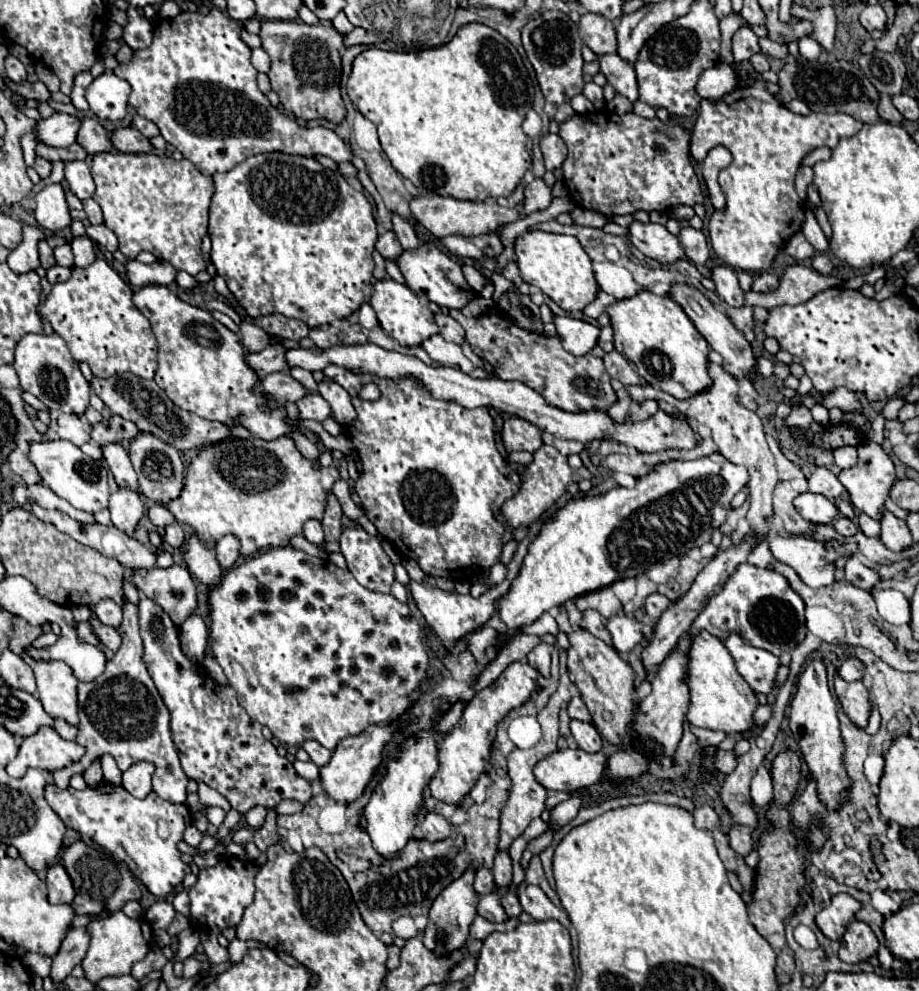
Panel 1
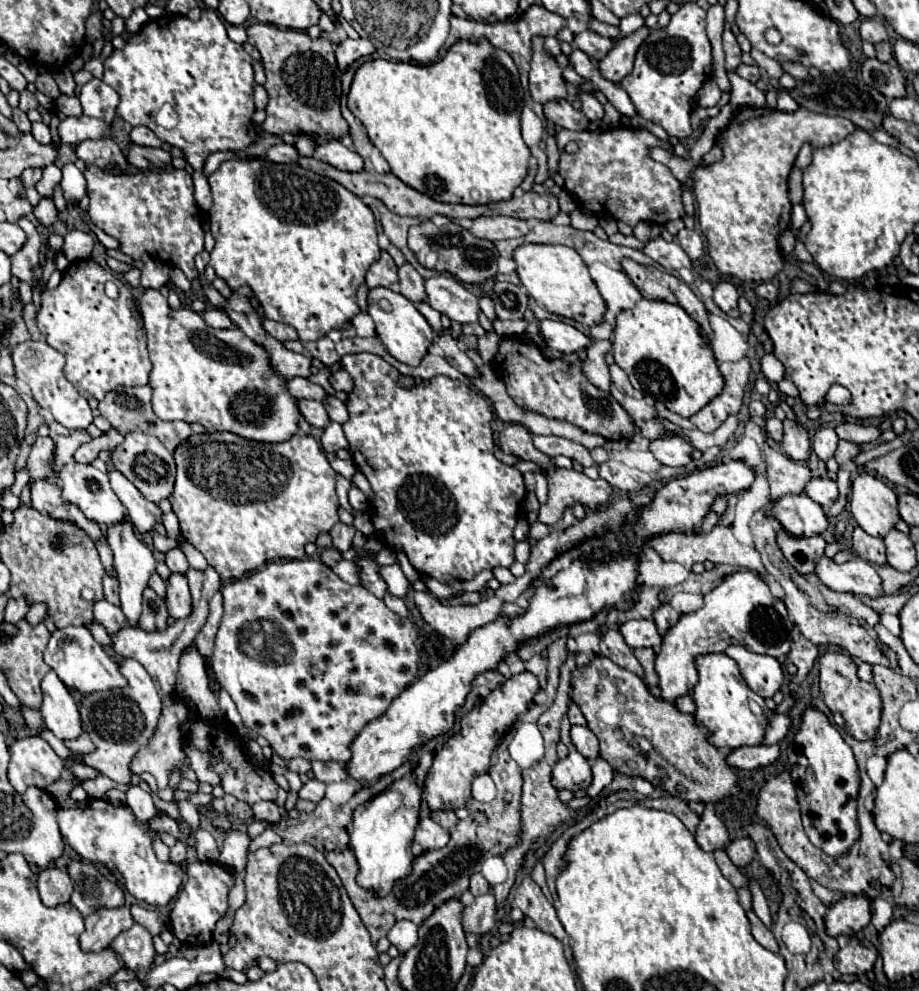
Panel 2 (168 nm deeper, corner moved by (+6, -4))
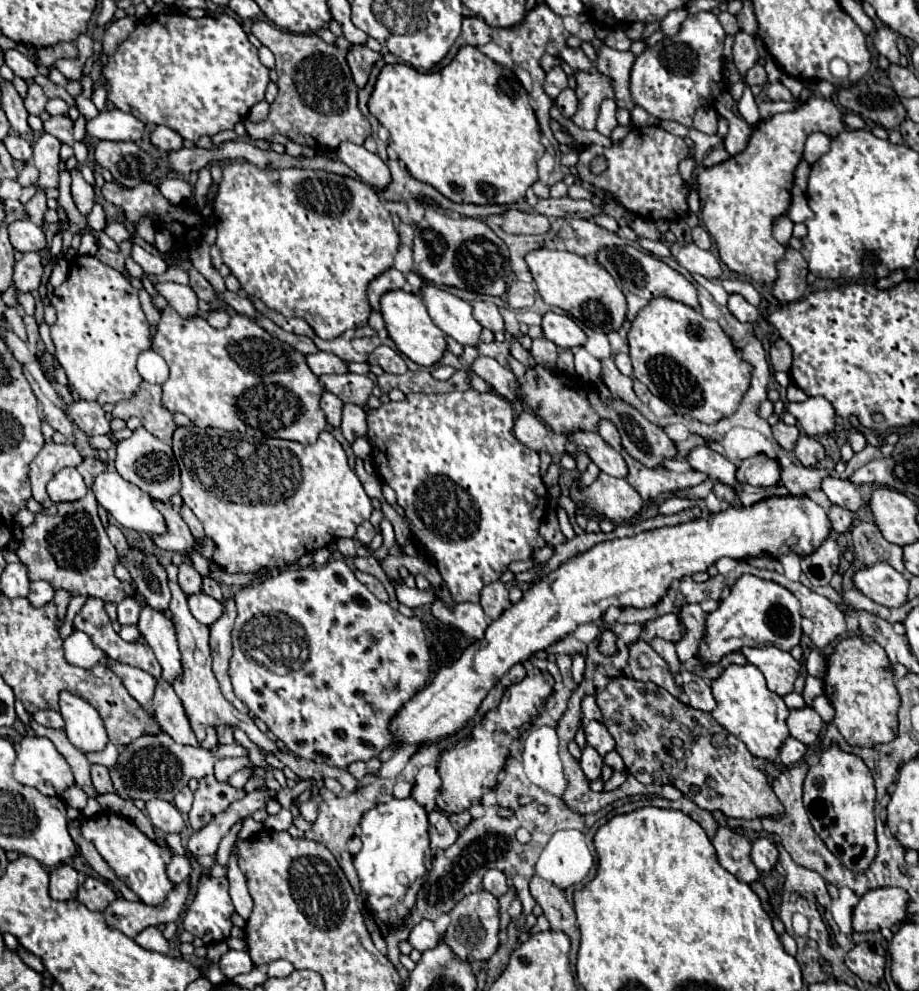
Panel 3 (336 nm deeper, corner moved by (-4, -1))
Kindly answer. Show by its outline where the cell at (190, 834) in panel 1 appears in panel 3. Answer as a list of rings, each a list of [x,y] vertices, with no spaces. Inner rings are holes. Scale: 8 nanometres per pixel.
[[[173,856],[173,860],[169,862],[169,866],[167,866],[167,876],[169,876],[169,880],[171,882],[175,882],[175,884],[179,884],[179,882],[183,882],[189,874],[191,874],[191,862],[189,862],[189,858],[185,858],[185,856]]]

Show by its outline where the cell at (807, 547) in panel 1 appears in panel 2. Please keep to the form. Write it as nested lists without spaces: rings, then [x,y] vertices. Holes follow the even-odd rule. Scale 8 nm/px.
[[[823,555],[819,557],[819,565],[815,565],[815,575],[831,591],[849,591],[869,597],[877,597],[881,591],[879,575],[867,561],[859,557],[853,557],[851,561],[839,565]]]

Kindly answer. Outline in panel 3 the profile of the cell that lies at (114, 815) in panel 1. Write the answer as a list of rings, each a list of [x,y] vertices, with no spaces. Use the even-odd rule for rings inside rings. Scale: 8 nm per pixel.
[[[101,812],[95,818],[83,820],[83,822],[71,822],[73,826],[79,826],[83,836],[91,840],[101,854],[101,858],[107,862],[107,866],[115,872],[119,880],[123,880],[143,904],[159,906],[165,902],[169,890],[173,890],[173,882],[167,878],[165,866],[171,862],[171,852],[149,840],[135,824],[131,824],[127,818],[117,816],[113,812]]]

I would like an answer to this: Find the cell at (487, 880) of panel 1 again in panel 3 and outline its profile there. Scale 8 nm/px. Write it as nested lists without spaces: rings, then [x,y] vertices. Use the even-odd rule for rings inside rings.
[[[487,870],[485,878],[483,878],[483,888],[499,898],[499,896],[503,896],[509,890],[507,876],[501,870]]]

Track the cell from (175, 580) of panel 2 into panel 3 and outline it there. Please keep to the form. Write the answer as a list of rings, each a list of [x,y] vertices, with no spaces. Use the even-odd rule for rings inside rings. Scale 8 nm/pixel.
[[[203,592],[189,596],[189,608],[191,608],[191,614],[205,626],[211,626],[213,622],[217,622],[217,618],[221,618],[221,614],[225,612],[223,602],[217,602],[215,598]]]

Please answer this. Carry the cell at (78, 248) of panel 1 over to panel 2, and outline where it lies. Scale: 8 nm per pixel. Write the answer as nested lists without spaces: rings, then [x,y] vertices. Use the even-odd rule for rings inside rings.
[[[69,231],[63,243],[63,255],[73,263],[87,259],[93,251],[93,237],[85,231]]]

